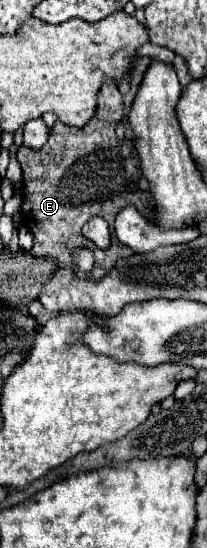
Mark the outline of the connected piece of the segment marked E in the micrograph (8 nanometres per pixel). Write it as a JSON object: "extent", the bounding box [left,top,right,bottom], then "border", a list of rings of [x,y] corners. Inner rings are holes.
{"extent":[17,82,153,280],"border":[[[107,82],[103,84],[103,88],[99,90],[99,106],[95,116],[85,124],[85,128],[71,128],[65,126],[61,122],[55,124],[53,134],[49,136],[47,144],[41,150],[33,150],[27,146],[21,146],[17,152],[17,158],[21,162],[23,168],[23,206],[21,206],[21,222],[31,230],[33,234],[33,248],[31,254],[39,256],[39,258],[53,258],[59,262],[59,266],[67,266],[73,264],[73,252],[79,248],[91,248],[93,256],[95,256],[95,274],[91,274],[91,278],[95,280],[97,276],[105,276],[105,272],[111,268],[111,264],[115,264],[117,258],[131,254],[125,246],[121,246],[121,242],[115,238],[113,234],[113,222],[115,216],[119,214],[119,210],[123,210],[125,206],[135,206],[141,214],[151,216],[153,206],[149,204],[147,198],[147,190],[139,190],[139,184],[143,180],[141,176],[141,162],[139,156],[135,156],[135,144],[133,140],[119,140],[115,134],[115,126],[117,122],[123,118],[123,98],[121,92],[117,90],[115,82]],[[93,216],[101,216],[109,222],[111,228],[111,246],[109,250],[99,250],[93,242],[89,242],[83,234],[81,234],[81,226],[93,218]]]}

